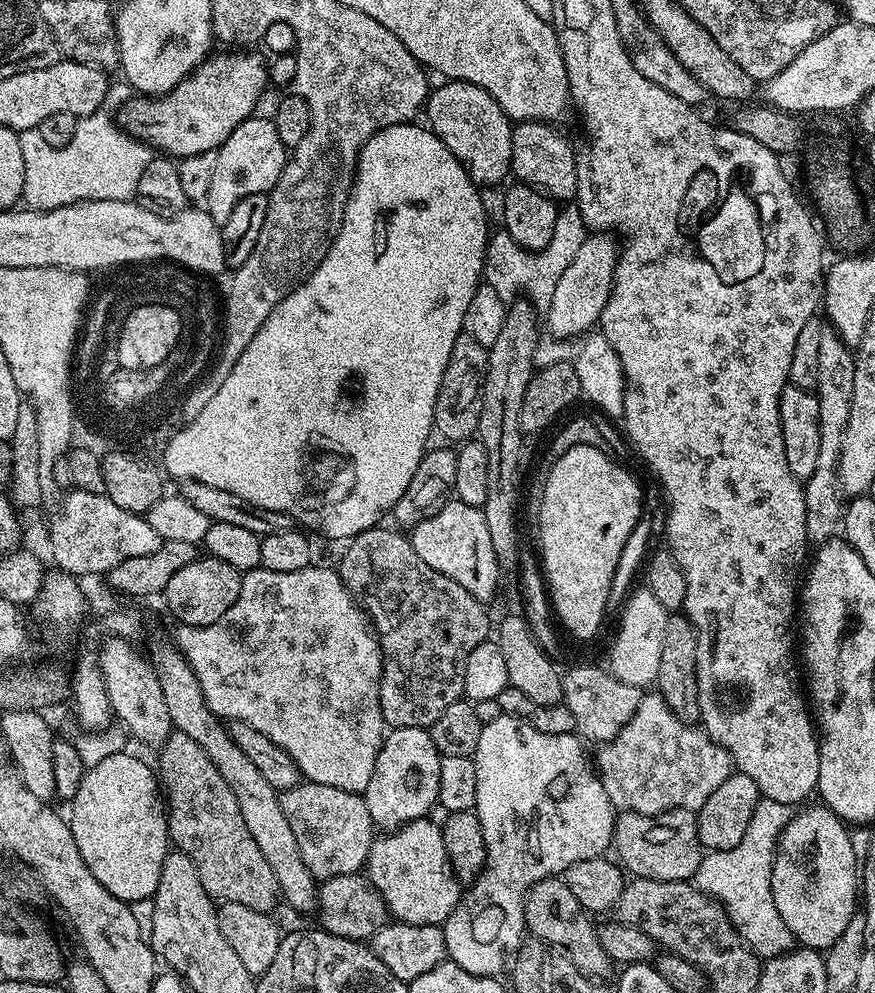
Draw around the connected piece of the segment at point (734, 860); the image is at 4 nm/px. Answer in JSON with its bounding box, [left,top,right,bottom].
[694,799,794,958]

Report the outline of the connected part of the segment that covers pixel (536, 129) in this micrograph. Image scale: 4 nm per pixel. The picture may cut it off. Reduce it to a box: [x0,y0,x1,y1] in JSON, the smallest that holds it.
[511,120,577,202]

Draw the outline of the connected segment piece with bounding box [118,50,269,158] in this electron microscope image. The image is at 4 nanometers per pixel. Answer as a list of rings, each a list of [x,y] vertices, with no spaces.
[[[248,50],[245,56],[231,56],[228,52],[218,53],[217,51],[203,60],[185,80],[178,82],[178,86],[165,96],[149,98],[143,94],[137,95],[135,97],[137,100],[130,101],[121,110],[120,120],[118,116],[119,127],[127,135],[133,136],[134,139],[148,145],[157,153],[167,154],[172,158],[215,152],[222,142],[226,142],[226,138],[230,138],[230,134],[243,120],[247,120],[257,111],[256,103],[259,102],[264,88],[269,87],[265,57],[259,51],[258,53],[252,51],[256,50]]]

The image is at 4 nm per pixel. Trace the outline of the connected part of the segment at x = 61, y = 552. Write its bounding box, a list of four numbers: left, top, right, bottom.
[48,488,163,578]

